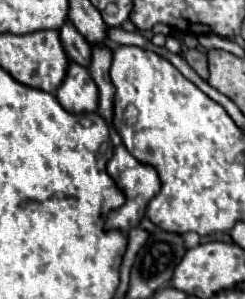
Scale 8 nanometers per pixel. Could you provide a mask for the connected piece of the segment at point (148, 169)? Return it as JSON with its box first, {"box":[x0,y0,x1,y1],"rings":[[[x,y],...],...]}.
{"box":[105,145,161,233],"rings":[[[123,145],[115,149],[113,153],[113,159],[107,163],[107,173],[115,179],[117,187],[123,191],[125,195],[125,203],[111,211],[105,219],[105,231],[121,231],[121,233],[127,233],[129,229],[137,227],[141,223],[141,219],[145,217],[145,207],[147,203],[153,199],[153,195],[157,195],[157,191],[161,189],[161,181],[159,181],[159,175],[157,171],[151,167],[151,165],[143,165],[139,163]]]}

